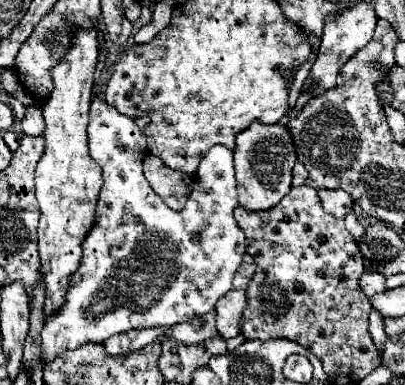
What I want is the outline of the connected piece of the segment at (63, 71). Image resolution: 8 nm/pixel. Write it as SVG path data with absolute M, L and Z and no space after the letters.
M78 29L72 33L72 47L66 59L52 69L54 91L44 105L46 119L46 151L36 167L36 199L40 205L38 251L40 275L46 289L46 317L52 315L68 291L72 273L80 267L82 243L94 221L96 197L102 189L102 169L88 153L88 111L92 97L92 81L98 59L98 33L96 29Z

